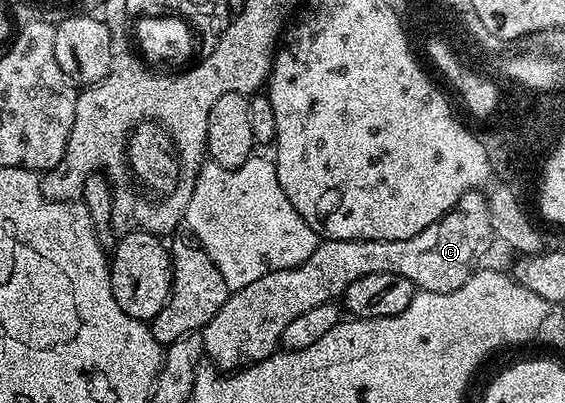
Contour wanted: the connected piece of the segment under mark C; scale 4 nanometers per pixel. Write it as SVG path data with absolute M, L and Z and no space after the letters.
M481 191L467 194L463 202L464 209L465 222L442 219L419 231L419 235L411 235L411 239L322 240L316 251L298 269L271 271L271 275L263 275L263 279L247 283L247 287L232 290L227 303L223 303L223 307L219 307L216 315L205 324L205 357L213 360L210 362L221 371L236 371L254 361L272 357L278 352L283 331L287 331L287 326L294 319L299 319L303 311L311 311L311 307L319 307L328 301L336 302L345 289L351 287L355 279L363 279L363 275L403 275L403 279L411 279L418 290L426 289L432 293L446 293L463 287L463 283L467 283L469 276L482 264L481 256L495 245L486 194Z

